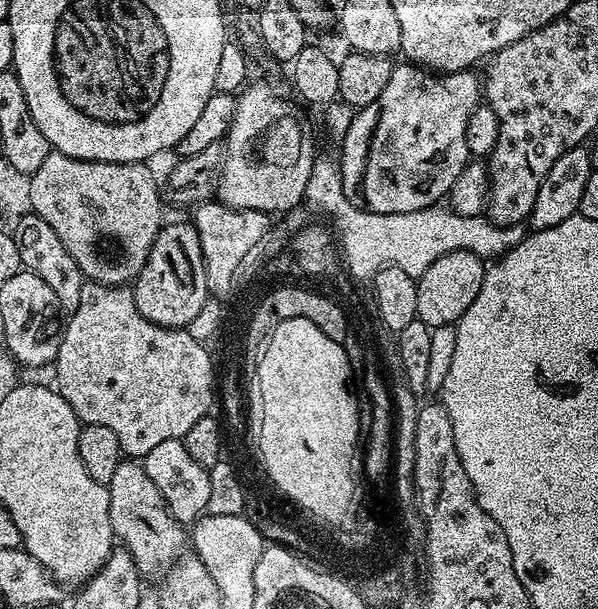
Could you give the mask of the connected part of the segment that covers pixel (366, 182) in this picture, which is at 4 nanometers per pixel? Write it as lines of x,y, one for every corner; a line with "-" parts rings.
411,62
397,63
390,74
390,82
386,82
386,90
382,90
382,94
378,94
378,98
374,102
370,102
365,108
359,109
353,115
350,122
350,130
346,130
346,134
342,137
341,144
344,145
341,146
340,152
338,151
338,164
349,177
360,176
360,196
364,199
361,201
363,207
367,208
368,211
377,212
378,214
406,214
414,210
422,210
423,208
439,205
447,197
448,191
454,186
454,178
458,178
458,174
462,174
462,170
470,162
466,126
468,125
470,114
482,100
482,80
479,75
475,76
474,73
475,71
465,70
463,72
449,72
440,75
431,70
425,70

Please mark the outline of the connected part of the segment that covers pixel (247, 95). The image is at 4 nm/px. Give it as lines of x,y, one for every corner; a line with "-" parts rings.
252,82
239,93
236,113
228,127
228,134
222,141
220,181
216,187
219,203
228,208
258,210
269,214
288,212
302,204
318,149
316,140
312,137
312,124
304,117
305,109
299,103
296,104
279,96
268,84

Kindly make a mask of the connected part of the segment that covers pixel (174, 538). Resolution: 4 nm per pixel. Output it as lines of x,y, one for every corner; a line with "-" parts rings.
136,458
121,459
114,478
106,485
110,494
110,526
112,535
145,572
155,572
161,565
181,559
186,548
186,528
179,524
166,506
158,486
146,474
143,463

